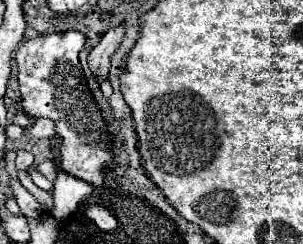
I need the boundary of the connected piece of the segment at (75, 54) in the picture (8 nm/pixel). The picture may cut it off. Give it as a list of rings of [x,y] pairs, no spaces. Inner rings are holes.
[[[59,32],[49,36],[37,36],[27,40],[17,50],[17,66],[19,66],[19,92],[23,110],[33,118],[49,118],[55,122],[57,136],[61,138],[61,170],[85,180],[93,186],[103,186],[105,168],[113,162],[111,142],[107,122],[101,115],[101,109],[93,99],[87,80],[83,76],[83,68],[79,64],[79,52],[85,46],[85,36],[81,32]]]

